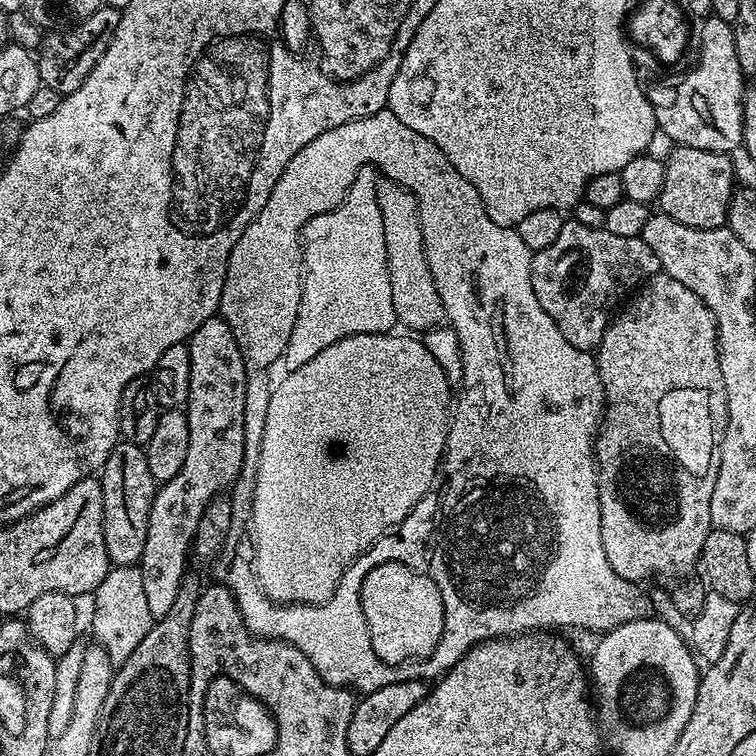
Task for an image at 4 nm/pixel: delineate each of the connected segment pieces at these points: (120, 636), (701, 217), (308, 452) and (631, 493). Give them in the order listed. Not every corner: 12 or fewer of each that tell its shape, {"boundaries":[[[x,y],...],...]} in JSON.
{"boundaries":[[[109,567],[92,632],[113,666],[126,662],[150,617],[139,567]],[[679,146],[659,211],[725,227],[738,184],[729,153]],[[354,334],[267,393],[256,582],[324,604],[433,491],[450,377]],[[651,276],[594,352],[614,574],[672,584],[713,527],[716,319]]]}

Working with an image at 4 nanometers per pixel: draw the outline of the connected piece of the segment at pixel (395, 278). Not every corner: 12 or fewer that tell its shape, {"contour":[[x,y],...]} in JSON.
{"contour":[[377,181],[397,321],[441,327],[444,303],[426,262],[422,205]]}

